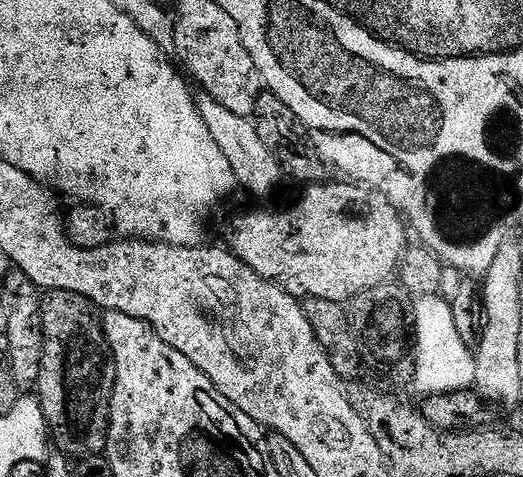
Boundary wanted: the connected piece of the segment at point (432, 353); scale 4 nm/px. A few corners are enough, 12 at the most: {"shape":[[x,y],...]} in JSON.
{"shape":[[421,298],[415,390],[469,390],[476,356],[451,306]]}

